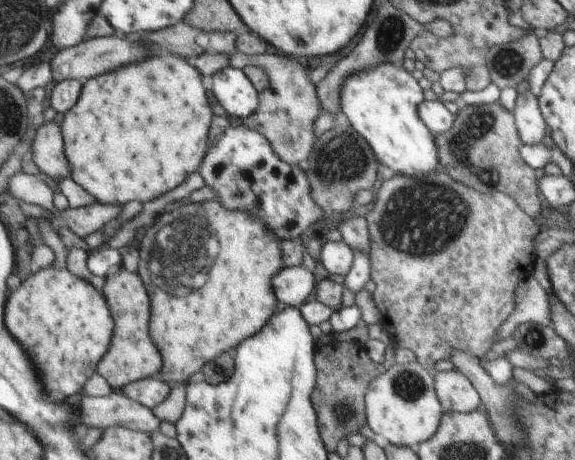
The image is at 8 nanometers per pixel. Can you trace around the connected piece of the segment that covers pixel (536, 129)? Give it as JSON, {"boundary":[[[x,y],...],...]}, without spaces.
{"boundary":[[[527,89],[518,93],[515,108],[512,110],[515,126],[524,145],[540,144],[548,131],[542,116],[537,96]]]}

